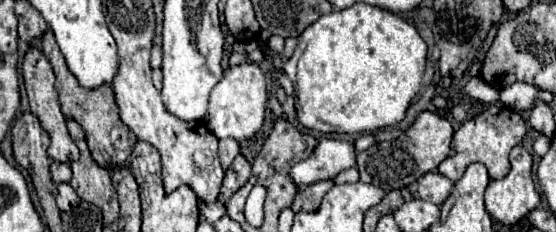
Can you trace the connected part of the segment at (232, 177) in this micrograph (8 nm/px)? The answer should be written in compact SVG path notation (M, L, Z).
M238 154L230 166L230 170L226 172L224 176L224 182L222 182L222 190L220 190L220 196L218 196L218 202L226 204L230 200L230 196L242 188L250 178L250 164L246 162L246 158L242 154Z

